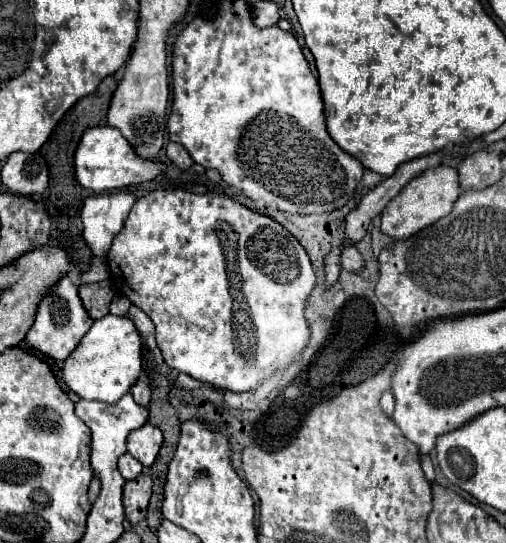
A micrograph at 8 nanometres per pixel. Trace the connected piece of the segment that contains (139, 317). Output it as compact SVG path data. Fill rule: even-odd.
M131 305L127 316L136 325L141 336L144 338L146 345L153 352L155 362L158 365L161 365L164 360L161 351L157 347L155 340L155 327L150 318L135 305Z

